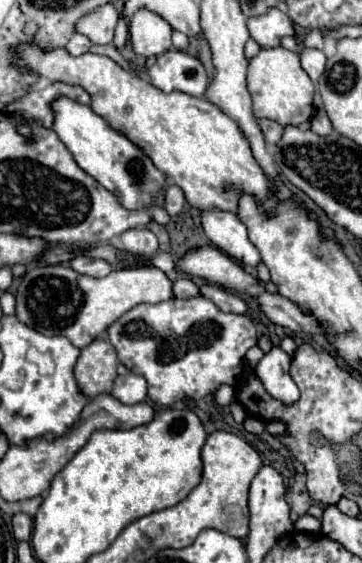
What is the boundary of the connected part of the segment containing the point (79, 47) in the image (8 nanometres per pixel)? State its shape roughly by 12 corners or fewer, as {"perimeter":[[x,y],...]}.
{"perimeter":[[74,33],[66,51],[78,57],[88,53],[92,43],[86,35]]}

